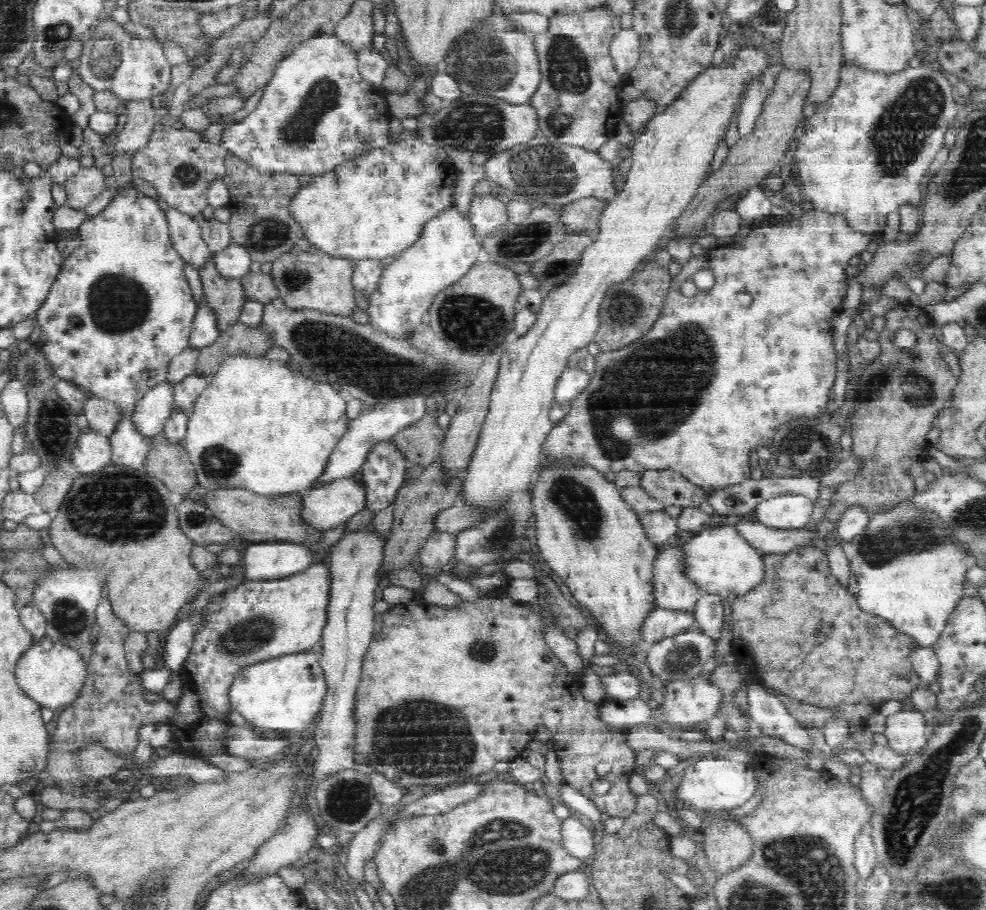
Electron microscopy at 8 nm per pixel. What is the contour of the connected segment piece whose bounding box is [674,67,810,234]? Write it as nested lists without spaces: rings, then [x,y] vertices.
[[[778,67],[779,75],[776,77],[772,90],[768,92],[762,108],[762,113],[756,120],[750,136],[738,140],[732,150],[728,152],[724,166],[714,172],[706,182],[700,184],[696,196],[688,204],[686,210],[674,220],[676,230],[690,234],[696,230],[702,231],[702,224],[718,202],[722,202],[726,196],[742,192],[742,190],[754,189],[761,186],[770,171],[776,166],[781,166],[790,155],[789,145],[796,137],[794,132],[803,124],[803,108],[806,103],[805,96],[808,93],[810,80],[807,72],[793,71],[786,67]]]

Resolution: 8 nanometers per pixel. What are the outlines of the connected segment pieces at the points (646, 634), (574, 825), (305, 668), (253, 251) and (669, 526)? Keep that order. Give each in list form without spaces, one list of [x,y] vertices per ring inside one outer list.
[[[656,607],[643,624],[642,636],[647,644],[655,643],[679,632],[694,628],[696,619],[693,613],[673,611]]]
[[[580,815],[565,818],[561,823],[561,842],[574,857],[586,859],[594,854],[591,827]]]
[[[310,650],[277,655],[276,658],[242,666],[233,676],[228,698],[232,710],[241,714],[256,731],[264,729],[292,735],[308,731],[324,704],[324,671],[319,655]]]
[[[232,153],[228,155],[225,169],[226,174],[222,179],[228,185],[229,190],[229,201],[225,206],[230,209],[231,214],[231,219],[228,222],[231,242],[244,246],[244,249],[250,254],[254,262],[273,262],[292,251],[295,244],[303,236],[300,225],[296,224],[296,220],[293,220],[292,213],[288,210],[293,195],[300,190],[300,180],[297,175],[262,172]]]
[[[652,511],[640,515],[646,536],[655,545],[664,547],[681,535],[676,520],[663,511]]]

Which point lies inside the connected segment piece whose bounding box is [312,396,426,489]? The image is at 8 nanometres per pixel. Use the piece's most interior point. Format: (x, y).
(383, 421)

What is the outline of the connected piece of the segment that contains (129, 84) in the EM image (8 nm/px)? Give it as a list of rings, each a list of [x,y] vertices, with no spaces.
[[[106,18],[95,28],[90,26],[78,40],[81,41],[83,52],[75,61],[78,66],[80,80],[88,84],[89,88],[110,90],[116,93],[122,101],[143,101],[152,99],[168,90],[171,83],[169,64],[163,44],[150,40],[142,40],[134,34],[134,26],[144,26],[138,23],[118,23],[114,19]]]

